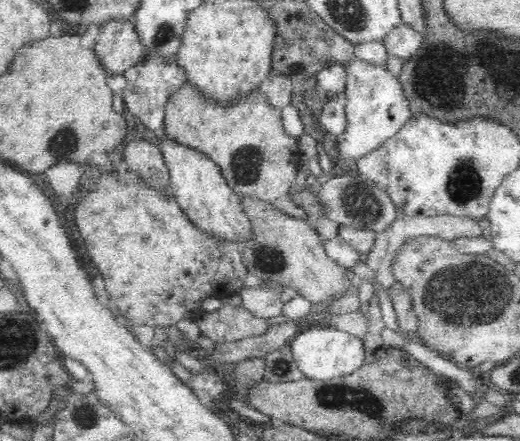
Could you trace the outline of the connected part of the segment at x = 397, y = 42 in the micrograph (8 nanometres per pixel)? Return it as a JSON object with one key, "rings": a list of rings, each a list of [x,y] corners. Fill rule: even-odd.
{"rings":[[[402,20],[400,26],[385,34],[383,41],[388,54],[400,57],[403,62],[409,60],[419,50],[423,42],[423,33]]]}

